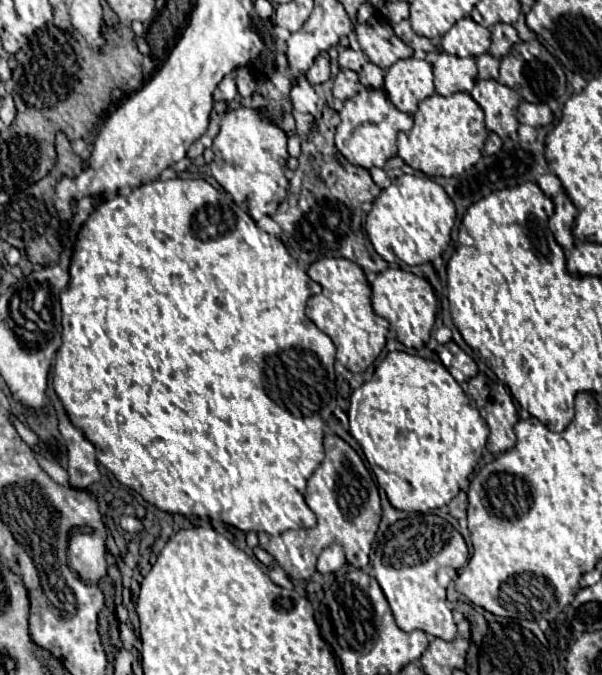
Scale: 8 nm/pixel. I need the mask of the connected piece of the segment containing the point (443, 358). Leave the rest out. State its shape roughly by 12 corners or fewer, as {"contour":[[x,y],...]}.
{"contour":[[456,342],[438,354],[458,384],[476,376],[478,366]]}

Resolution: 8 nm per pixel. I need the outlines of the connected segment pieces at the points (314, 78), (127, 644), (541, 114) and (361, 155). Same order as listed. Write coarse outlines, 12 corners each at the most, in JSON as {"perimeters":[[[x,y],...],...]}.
{"perimeters":[[[320,54],[306,72],[310,84],[324,84],[330,78],[328,54]],[[120,623],[119,638],[123,648],[132,650],[136,639],[133,629]],[[522,102],[520,124],[550,126],[554,116],[548,104]],[[362,88],[340,110],[336,148],[366,170],[396,156],[412,128],[384,90]]]}

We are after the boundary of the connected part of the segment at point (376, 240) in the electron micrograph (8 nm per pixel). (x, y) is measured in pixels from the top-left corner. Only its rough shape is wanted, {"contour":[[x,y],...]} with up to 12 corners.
{"contour":[[426,176],[374,200],[366,234],[386,262],[442,256],[456,208]]}

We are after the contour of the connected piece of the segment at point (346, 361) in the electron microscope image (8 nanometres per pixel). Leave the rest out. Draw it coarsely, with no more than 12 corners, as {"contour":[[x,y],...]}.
{"contour":[[322,258],[306,316],[332,338],[336,360],[364,372],[389,322],[370,304],[362,268]]}

